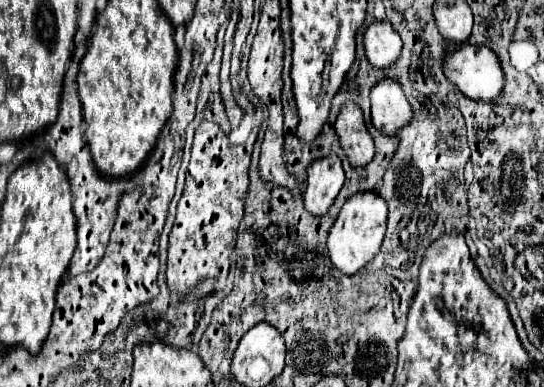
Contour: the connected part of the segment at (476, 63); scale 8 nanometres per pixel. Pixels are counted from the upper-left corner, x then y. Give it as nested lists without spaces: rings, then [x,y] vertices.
[[[465,42],[459,48],[445,52],[443,54],[443,72],[445,72],[447,80],[453,82],[471,100],[491,102],[501,94],[501,88],[503,88],[503,70],[501,70],[499,58],[487,46],[471,46]]]

